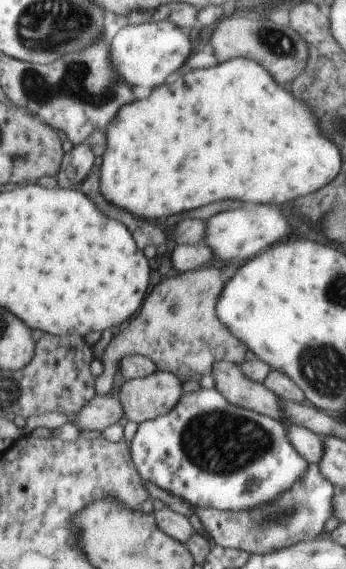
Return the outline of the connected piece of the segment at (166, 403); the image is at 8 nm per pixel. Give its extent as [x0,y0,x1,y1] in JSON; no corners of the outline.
[119,370,184,425]

